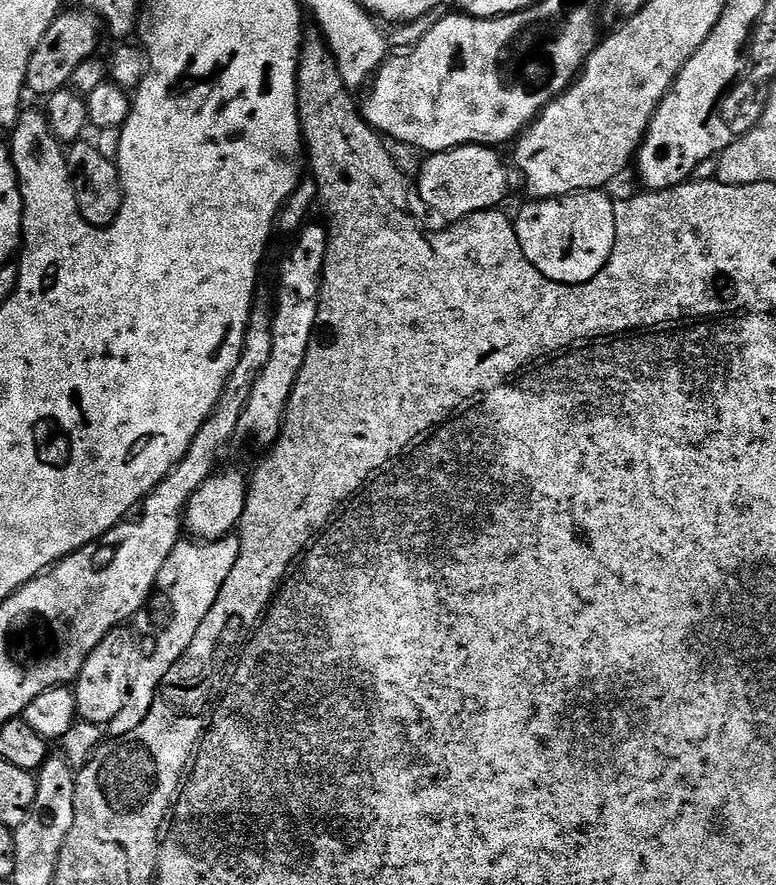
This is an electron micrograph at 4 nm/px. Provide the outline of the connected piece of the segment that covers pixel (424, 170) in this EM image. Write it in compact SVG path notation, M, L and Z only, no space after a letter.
M463 144L445 152L434 152L420 168L420 177L414 188L420 191L420 200L444 222L465 220L472 212L496 210L508 196L509 165L500 161L495 147L487 144Z

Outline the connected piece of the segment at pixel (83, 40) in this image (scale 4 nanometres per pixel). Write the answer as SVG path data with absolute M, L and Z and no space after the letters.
M61 11L50 30L42 34L42 42L38 42L38 50L34 50L34 58L30 58L28 63L24 83L29 93L33 92L41 98L53 96L60 88L69 87L74 70L78 70L82 62L97 55L96 47L100 44L100 32L102 36L101 25L87 11L68 11Z

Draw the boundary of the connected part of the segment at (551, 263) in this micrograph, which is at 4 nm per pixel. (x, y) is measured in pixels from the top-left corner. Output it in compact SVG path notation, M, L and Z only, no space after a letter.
M604 190L571 192L555 200L528 202L514 216L522 254L546 278L559 284L578 284L594 278L614 250L614 200Z

